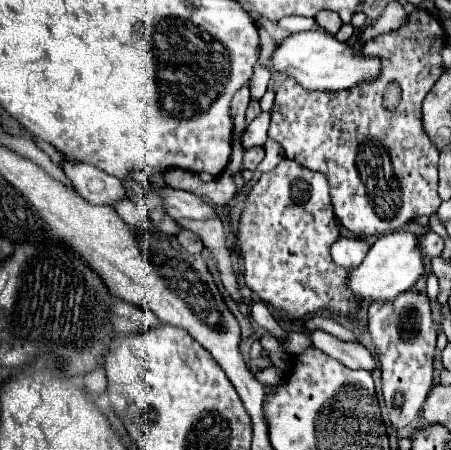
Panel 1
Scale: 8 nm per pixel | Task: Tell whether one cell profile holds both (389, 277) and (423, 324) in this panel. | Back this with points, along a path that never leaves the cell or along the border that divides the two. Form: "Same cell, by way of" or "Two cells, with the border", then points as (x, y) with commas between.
Two cells, with the border (373, 301), (380, 299), (396, 299), (397, 296), (404, 294), (406, 291), (409, 291), (413, 287)

